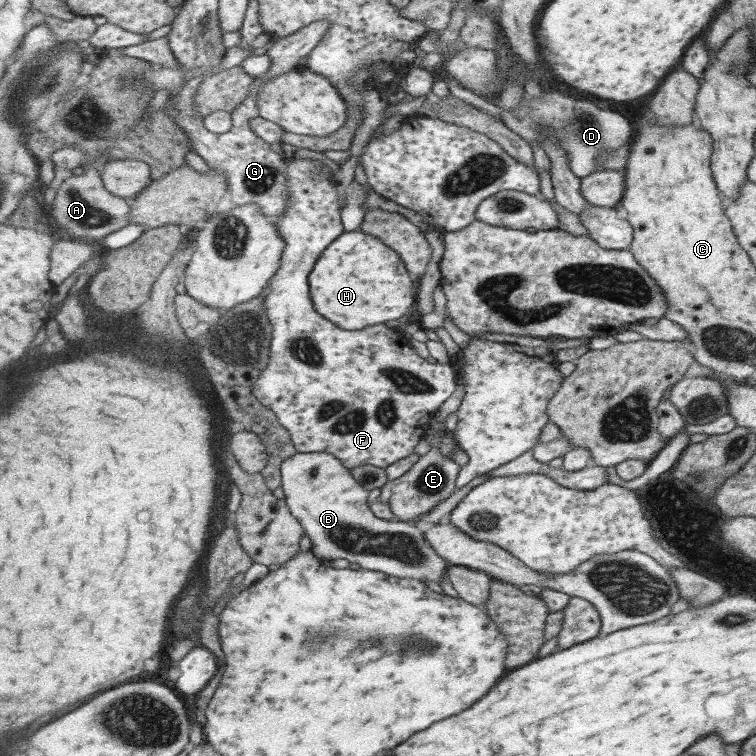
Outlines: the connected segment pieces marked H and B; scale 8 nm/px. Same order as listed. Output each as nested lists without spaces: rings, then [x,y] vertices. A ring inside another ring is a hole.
[[[345,231],[338,236],[317,268],[309,275],[309,286],[317,310],[341,328],[361,330],[373,324],[399,320],[411,308],[413,280],[400,254],[378,236],[365,231]]]
[[[297,452],[295,456],[287,458],[281,466],[282,488],[285,502],[289,505],[293,516],[302,524],[303,531],[311,540],[311,551],[322,560],[344,558],[348,562],[355,562],[360,568],[385,572],[397,578],[417,579],[421,582],[437,582],[441,584],[447,578],[447,570],[451,565],[444,556],[437,554],[431,543],[417,526],[405,521],[386,521],[378,517],[370,507],[369,492],[353,476],[353,472],[329,452]]]

